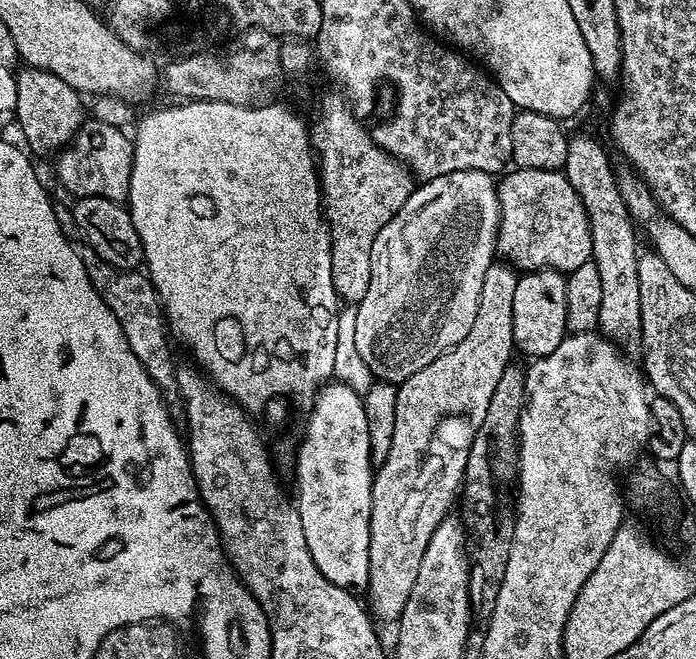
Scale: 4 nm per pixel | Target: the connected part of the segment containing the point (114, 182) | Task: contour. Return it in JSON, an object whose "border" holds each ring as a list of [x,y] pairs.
{"border":[[[93,123],[91,127],[88,132],[88,149],[84,152],[84,144],[80,138],[73,139],[59,153],[61,156],[56,164],[56,172],[60,175],[61,182],[75,194],[127,201],[132,173],[133,141],[123,128],[97,123]]]}

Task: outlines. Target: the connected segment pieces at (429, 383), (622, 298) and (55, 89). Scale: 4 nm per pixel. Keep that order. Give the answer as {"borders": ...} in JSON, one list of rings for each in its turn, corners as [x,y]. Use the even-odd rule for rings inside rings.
{"borders":[[[[493,264],[489,267],[483,279],[478,313],[466,338],[399,385],[408,388],[408,432],[412,432],[412,436],[416,436],[416,432],[424,432],[424,436],[432,436],[432,440],[460,440],[460,436],[474,440],[484,422],[492,394],[505,368],[511,363],[510,356],[514,354],[513,300],[516,282],[515,273],[505,265]]],[[[568,136],[566,162],[562,169],[570,186],[580,196],[582,206],[588,215],[590,238],[592,239],[592,260],[602,274],[602,306],[600,307],[599,331],[613,344],[624,348],[641,347],[640,339],[640,256],[636,252],[636,232],[632,229],[634,216],[629,203],[616,182],[612,164],[604,148],[590,136]]],[[[31,66],[17,71],[16,78],[16,107],[14,109],[15,123],[20,123],[24,136],[28,139],[27,147],[33,153],[55,153],[61,146],[67,145],[77,135],[80,119],[86,116],[86,108],[80,105],[81,93],[52,72],[43,72],[40,68]]]]}

